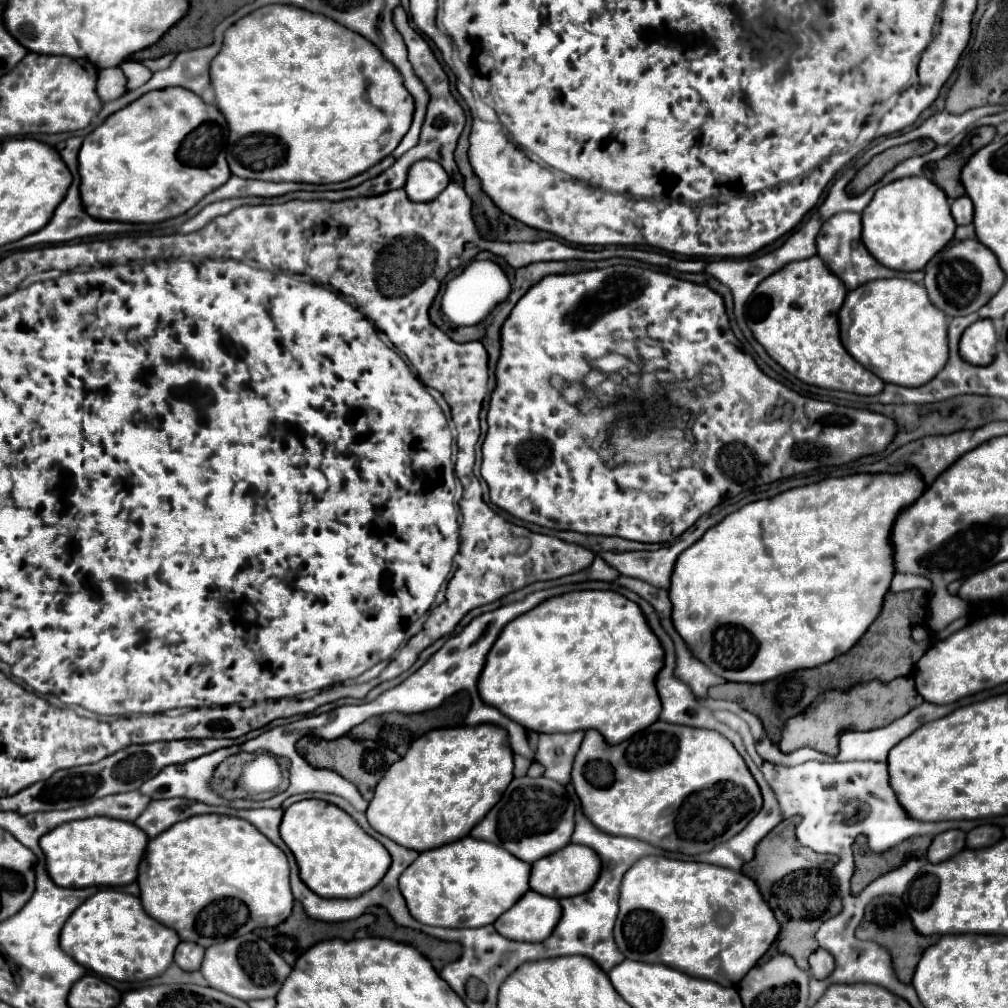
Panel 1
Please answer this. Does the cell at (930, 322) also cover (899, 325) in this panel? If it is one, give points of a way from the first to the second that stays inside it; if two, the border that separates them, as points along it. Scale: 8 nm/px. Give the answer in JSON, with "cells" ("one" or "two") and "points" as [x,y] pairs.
{"cells":"one","points":[[915,323]]}

